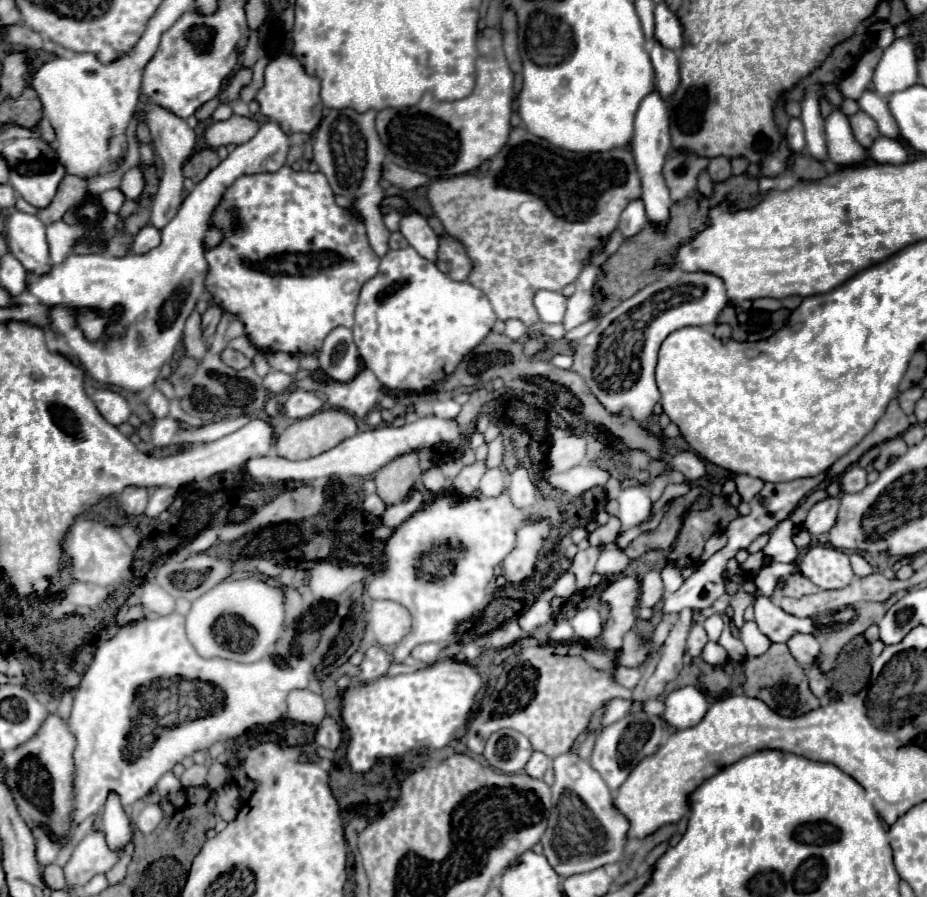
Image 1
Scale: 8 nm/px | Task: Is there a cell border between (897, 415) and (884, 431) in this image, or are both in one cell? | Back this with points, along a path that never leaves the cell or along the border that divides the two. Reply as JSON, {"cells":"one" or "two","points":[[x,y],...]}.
{"cells":"one","points":[[889,424]]}

